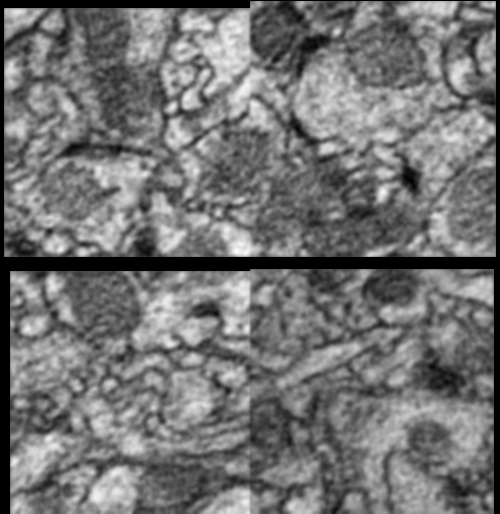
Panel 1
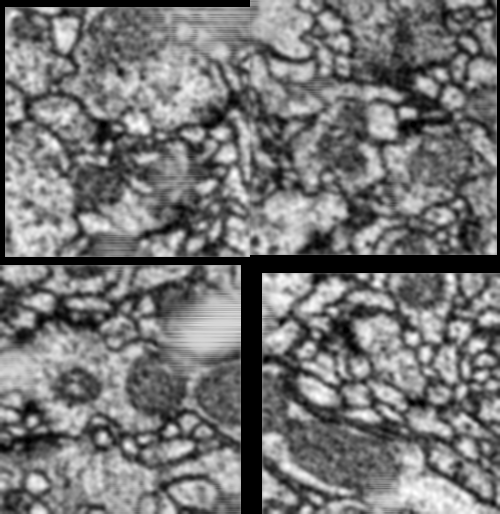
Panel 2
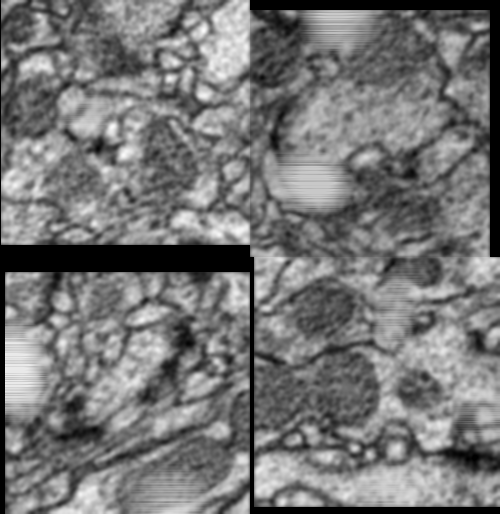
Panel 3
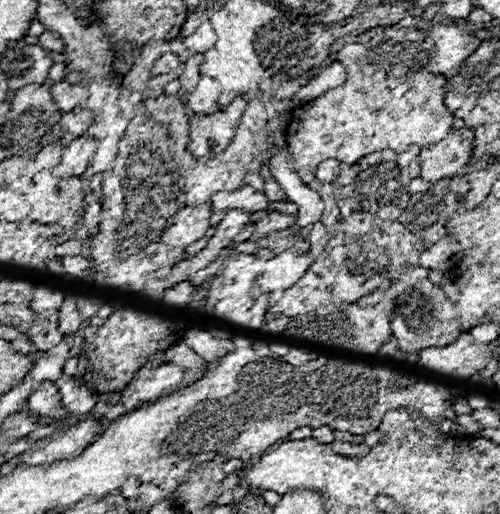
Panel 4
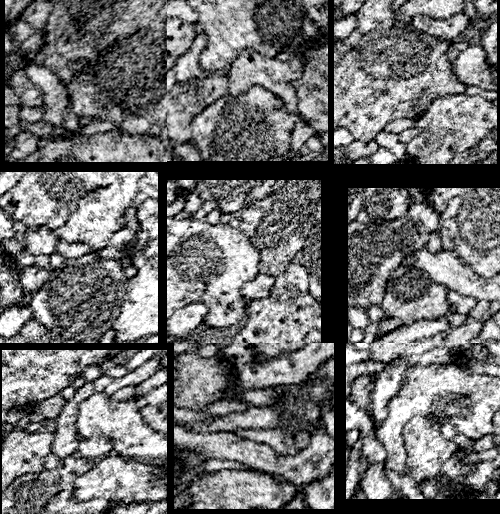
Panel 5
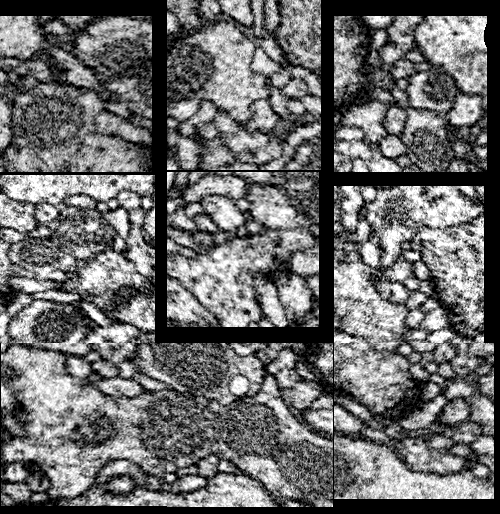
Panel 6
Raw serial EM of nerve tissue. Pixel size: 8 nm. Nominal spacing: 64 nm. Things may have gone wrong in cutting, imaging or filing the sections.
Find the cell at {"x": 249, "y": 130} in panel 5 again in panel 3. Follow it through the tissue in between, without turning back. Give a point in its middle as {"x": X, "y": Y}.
{"x": 214, "y": 122}

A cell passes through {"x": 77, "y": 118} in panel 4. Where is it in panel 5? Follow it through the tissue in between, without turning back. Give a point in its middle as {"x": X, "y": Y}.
{"x": 27, "y": 141}

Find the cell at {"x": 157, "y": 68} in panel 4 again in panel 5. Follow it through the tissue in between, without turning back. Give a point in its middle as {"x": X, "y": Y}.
{"x": 172, "y": 36}

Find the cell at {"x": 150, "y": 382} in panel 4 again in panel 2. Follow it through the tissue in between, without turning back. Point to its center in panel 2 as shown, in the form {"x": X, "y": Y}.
{"x": 318, "y": 393}

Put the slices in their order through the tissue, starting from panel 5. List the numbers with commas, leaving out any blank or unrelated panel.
5, 1, 2, 3, 6, 4

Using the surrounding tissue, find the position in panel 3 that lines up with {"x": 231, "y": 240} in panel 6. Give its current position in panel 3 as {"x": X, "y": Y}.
{"x": 236, "y": 215}

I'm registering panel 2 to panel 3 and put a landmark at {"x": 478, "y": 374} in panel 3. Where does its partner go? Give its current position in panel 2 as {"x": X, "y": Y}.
{"x": 22, "y": 366}

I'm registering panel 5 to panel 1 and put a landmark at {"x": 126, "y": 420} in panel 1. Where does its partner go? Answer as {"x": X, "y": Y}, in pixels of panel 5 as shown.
{"x": 119, "y": 414}

